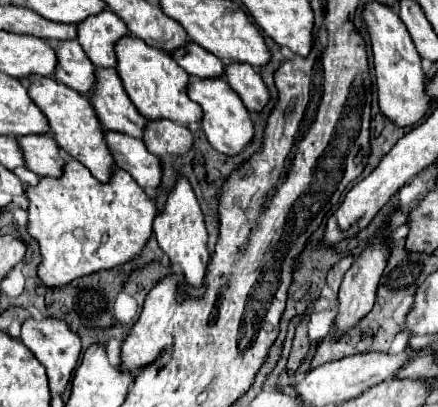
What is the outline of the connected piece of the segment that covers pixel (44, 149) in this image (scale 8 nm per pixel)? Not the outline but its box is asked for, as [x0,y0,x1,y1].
[16,133,156,285]

